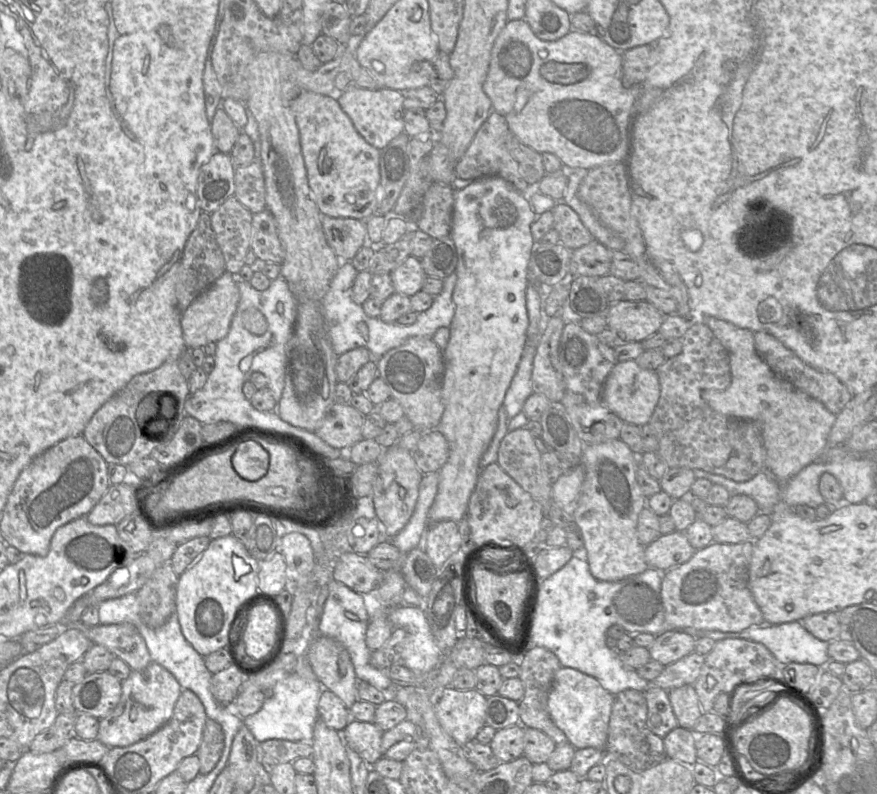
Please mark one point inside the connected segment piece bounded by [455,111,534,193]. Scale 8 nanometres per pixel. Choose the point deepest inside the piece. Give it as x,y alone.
487,155

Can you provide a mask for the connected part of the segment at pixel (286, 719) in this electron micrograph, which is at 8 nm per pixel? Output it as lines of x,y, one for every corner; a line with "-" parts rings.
299,654
294,672
278,681
271,690
264,691
266,699
262,708
243,719
243,724
259,743
270,739
312,741
314,726
319,718
318,702
323,689
307,654

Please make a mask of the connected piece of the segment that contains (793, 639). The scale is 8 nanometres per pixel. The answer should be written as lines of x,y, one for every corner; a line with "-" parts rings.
793,621
781,624
770,624
763,622
759,625
751,626
741,632
721,632
717,630
683,630
691,632
696,638
708,637
714,641
726,638
742,638
754,642
762,643
773,654
778,663
783,666
791,662
809,663
824,668
829,662
828,644
814,637
802,625
800,621

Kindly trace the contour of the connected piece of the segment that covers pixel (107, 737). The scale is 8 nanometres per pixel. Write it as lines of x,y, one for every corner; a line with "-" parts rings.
151,662
143,670
132,671
129,677
122,681
122,695
117,706
106,717
99,719
97,739
109,748
114,748
130,746
149,737
171,719
181,691
182,688
176,678
155,662

